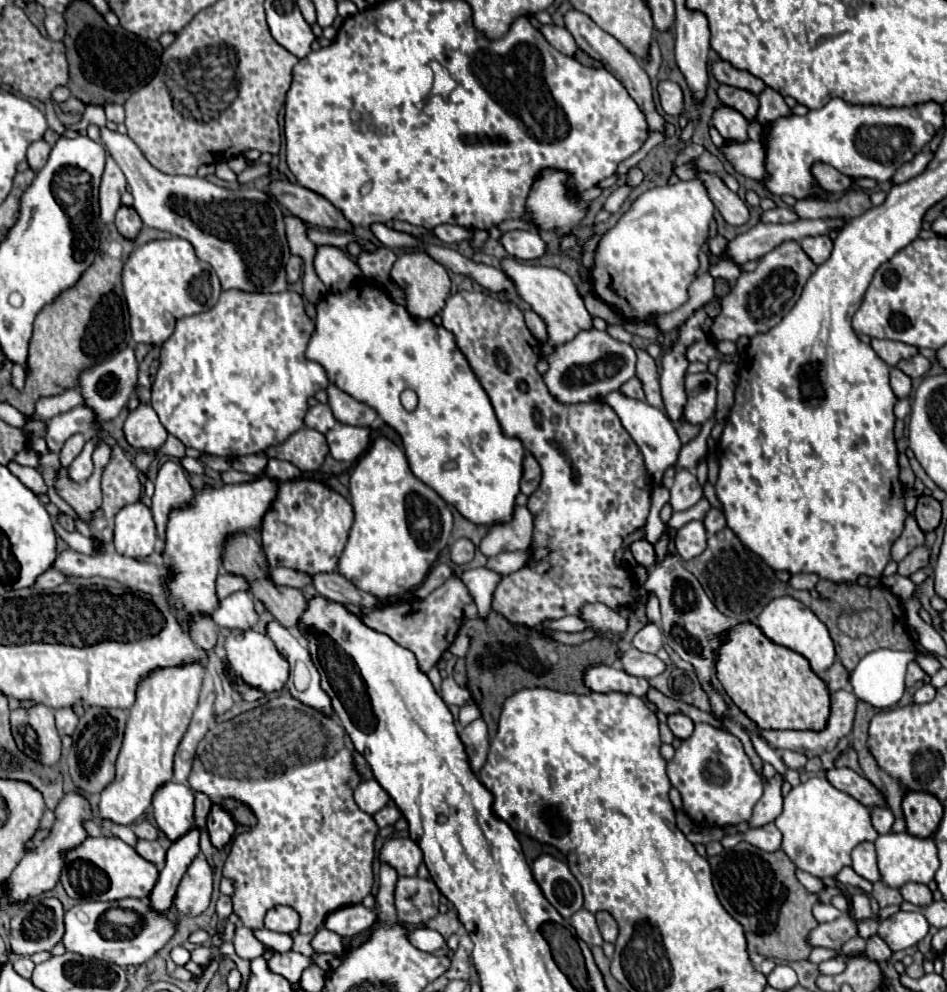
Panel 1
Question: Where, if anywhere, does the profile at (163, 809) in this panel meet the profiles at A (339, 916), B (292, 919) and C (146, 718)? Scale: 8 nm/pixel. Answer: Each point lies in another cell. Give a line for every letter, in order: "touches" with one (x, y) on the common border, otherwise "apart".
A: apart
B: apart
C: touches (156, 792)

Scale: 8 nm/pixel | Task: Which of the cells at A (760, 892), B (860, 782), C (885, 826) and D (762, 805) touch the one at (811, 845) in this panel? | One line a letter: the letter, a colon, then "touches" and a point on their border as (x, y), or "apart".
A: touches (789, 858)
B: touches (845, 792)
C: touches (872, 823)
D: touches (782, 810)

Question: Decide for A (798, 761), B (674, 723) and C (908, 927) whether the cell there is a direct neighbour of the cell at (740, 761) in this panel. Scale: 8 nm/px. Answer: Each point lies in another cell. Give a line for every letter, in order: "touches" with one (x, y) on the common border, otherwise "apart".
A: apart
B: touches (690, 735)
C: apart

